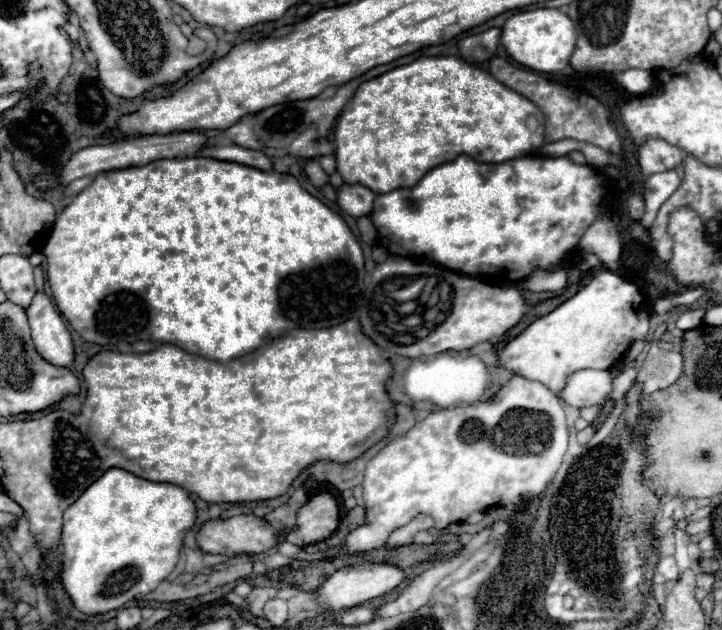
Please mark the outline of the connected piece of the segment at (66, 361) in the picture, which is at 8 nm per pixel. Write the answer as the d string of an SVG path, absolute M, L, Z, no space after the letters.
M45 292L35 294L31 306L27 308L27 318L33 330L35 350L41 354L41 358L53 366L73 370L75 348L71 332Z

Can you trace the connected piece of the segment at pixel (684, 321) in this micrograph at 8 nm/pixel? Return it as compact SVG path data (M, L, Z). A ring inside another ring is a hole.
M697 308L697 310L691 310L691 312L687 312L687 314L681 314L679 320L677 320L677 328L681 328L681 330L697 328L699 322L701 322L701 318L703 318L703 314L705 314L703 308Z

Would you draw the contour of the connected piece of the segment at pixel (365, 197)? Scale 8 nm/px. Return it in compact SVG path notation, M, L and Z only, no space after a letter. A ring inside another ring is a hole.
M343 184L343 188L337 190L337 196L339 196L341 210L355 216L355 218L369 216L373 210L375 194L361 184L351 184L351 186Z

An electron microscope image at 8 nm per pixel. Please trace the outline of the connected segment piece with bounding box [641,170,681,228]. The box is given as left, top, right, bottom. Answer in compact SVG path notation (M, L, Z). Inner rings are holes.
M659 172L659 174L651 174L649 178L645 178L645 188L643 188L643 196L647 202L647 210L645 216L641 220L641 224L645 228L649 228L661 208L661 204L679 188L681 180L677 176L677 172Z

